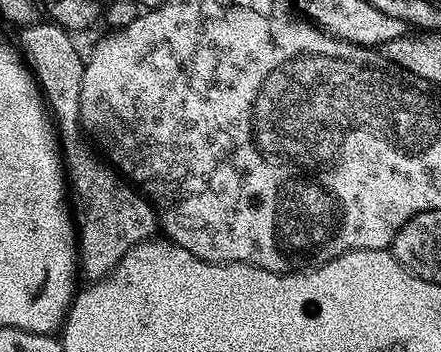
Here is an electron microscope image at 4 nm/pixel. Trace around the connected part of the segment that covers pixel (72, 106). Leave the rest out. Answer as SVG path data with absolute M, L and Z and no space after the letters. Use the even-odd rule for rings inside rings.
M47 24L29 25L23 30L19 44L22 46L23 56L30 66L35 78L40 83L41 90L54 118L58 130L58 140L62 146L62 160L66 166L66 177L70 182L74 201L80 204L78 209L78 265L88 276L89 282L99 281L108 276L108 272L127 255L130 250L137 248L141 243L147 242L156 229L154 210L139 192L133 191L93 150L89 142L82 136L80 127L80 96L82 95L82 75L84 74L85 58L80 57L76 45L71 41L69 34L60 27L47 29Z

